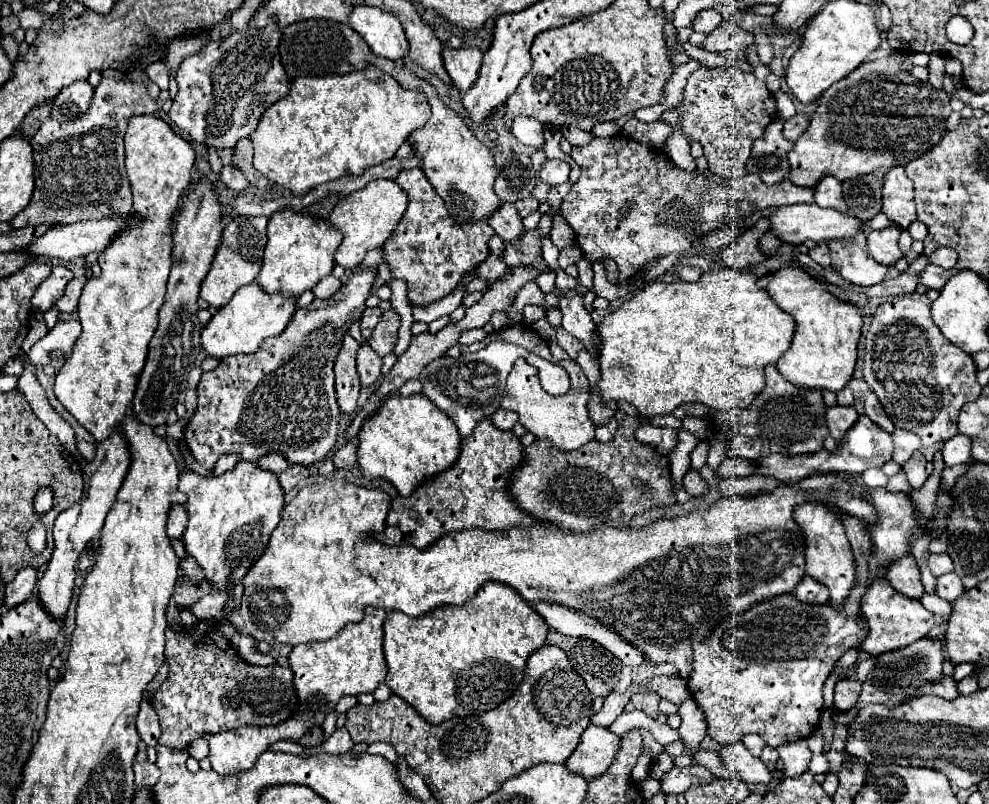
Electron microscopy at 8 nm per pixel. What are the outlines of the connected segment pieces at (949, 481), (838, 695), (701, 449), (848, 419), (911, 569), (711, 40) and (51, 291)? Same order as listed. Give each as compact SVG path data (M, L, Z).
M972 463L955 466L952 468L946 467L942 473L941 484L945 484L945 488L949 488L950 490L951 487L954 485L954 480L958 476L964 474L971 464Z
M841 678L835 686L835 706L837 710L851 710L853 704L857 702L857 696L861 692L861 686L855 680Z
M699 442L695 450L691 452L691 468L693 468L693 470L698 470L706 465L708 451L708 442Z
M833 406L833 408L827 408L827 414L825 414L829 432L835 440L841 440L845 432L857 422L857 418L859 414L853 406Z
M903 556L901 560L897 560L897 564L893 564L893 568L889 568L885 578L891 582L891 586L897 592L901 592L913 600L919 600L925 594L921 576L919 576L919 566L913 556Z
M723 20L705 40L703 48L711 50L711 52L725 52L725 50L745 50L745 46L753 42L753 36L749 32L745 32L741 26L737 26L731 20Z
M63 264L53 266L51 276L45 278L45 282L35 290L31 298L31 308L35 312L47 312L55 304L55 300L63 296L63 290L71 278L73 278L73 272L67 266Z

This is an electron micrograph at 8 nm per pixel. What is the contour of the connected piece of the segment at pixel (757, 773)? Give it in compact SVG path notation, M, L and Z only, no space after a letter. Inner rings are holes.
M733 742L719 752L725 768L733 778L741 778L747 784L769 784L771 770L755 756L747 752L743 742Z

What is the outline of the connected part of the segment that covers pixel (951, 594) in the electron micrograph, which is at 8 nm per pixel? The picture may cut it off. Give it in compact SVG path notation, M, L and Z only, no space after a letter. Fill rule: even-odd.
M949 572L945 576L937 578L937 596L941 596L947 602L957 600L965 592L961 578L955 572Z

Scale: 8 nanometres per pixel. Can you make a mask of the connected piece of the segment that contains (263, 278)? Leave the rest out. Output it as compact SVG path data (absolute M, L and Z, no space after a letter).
M279 210L269 218L267 226L267 246L263 256L263 266L257 276L257 284L269 296L281 294L285 298L299 298L303 292L313 290L313 286L331 274L335 266L335 250L339 248L343 236L327 220L317 220L315 216L291 210Z

